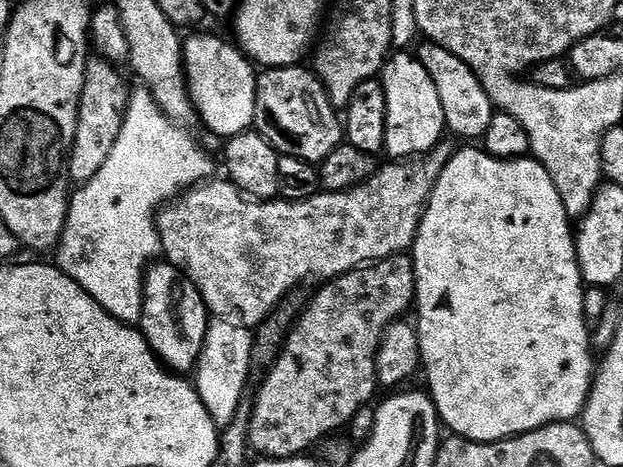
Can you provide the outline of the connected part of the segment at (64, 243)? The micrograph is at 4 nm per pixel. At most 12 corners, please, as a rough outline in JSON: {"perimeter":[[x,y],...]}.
{"perimeter":[[129,94],[107,161],[72,194],[56,264],[141,320],[155,214],[213,161]]}

